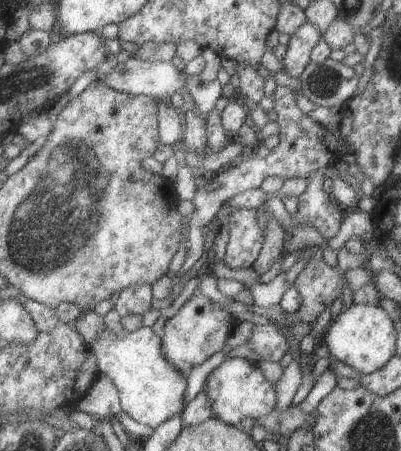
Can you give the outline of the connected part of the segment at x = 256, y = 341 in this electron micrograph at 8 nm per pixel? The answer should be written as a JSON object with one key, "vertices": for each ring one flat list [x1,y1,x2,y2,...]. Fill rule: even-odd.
{"vertices":[[274,322,264,325,254,325,252,335,246,341,258,356,262,356,262,360,271,360,278,362,282,355,289,348,287,340,282,337,280,329]]}

